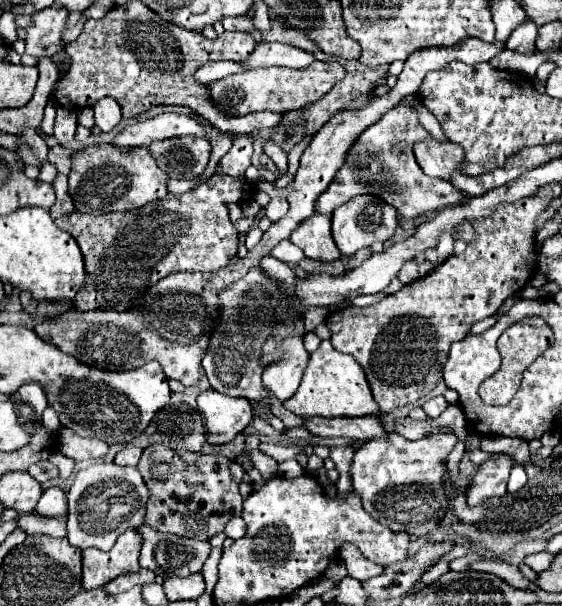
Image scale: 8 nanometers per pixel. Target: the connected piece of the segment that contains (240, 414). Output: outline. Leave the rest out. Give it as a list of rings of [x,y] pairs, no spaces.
[[[214,389],[198,397],[198,409],[206,423],[206,439],[212,445],[230,443],[252,421],[252,405],[248,399],[234,399]]]

